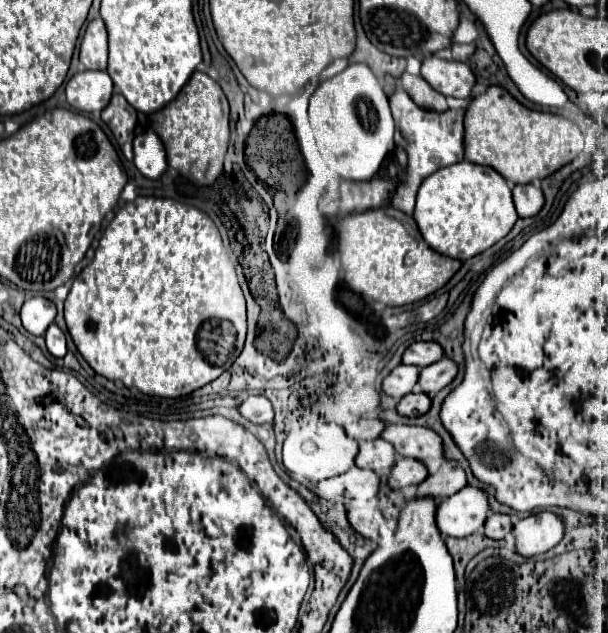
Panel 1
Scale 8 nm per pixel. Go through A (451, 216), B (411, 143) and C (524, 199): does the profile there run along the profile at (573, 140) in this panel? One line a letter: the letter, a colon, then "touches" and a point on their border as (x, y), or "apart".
A: touches (491, 168)
B: touches (464, 134)
C: touches (525, 183)

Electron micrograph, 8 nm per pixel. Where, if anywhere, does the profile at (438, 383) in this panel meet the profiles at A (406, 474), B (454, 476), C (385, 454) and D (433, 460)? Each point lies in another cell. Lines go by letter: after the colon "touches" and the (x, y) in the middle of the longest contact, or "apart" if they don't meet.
A: apart
B: apart
C: apart
D: apart

